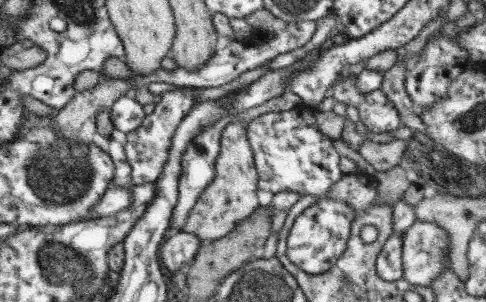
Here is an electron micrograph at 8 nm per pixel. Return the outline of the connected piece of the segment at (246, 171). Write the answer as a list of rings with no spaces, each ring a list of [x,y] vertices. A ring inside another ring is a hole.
[[[237,119],[229,123],[221,131],[221,145],[219,145],[219,155],[215,159],[215,177],[213,181],[203,189],[203,193],[197,197],[191,213],[187,215],[183,227],[179,229],[181,233],[195,235],[199,243],[205,239],[219,241],[227,237],[237,225],[245,219],[249,219],[257,211],[257,171],[253,163],[253,151],[247,143],[247,125],[241,125]]]

